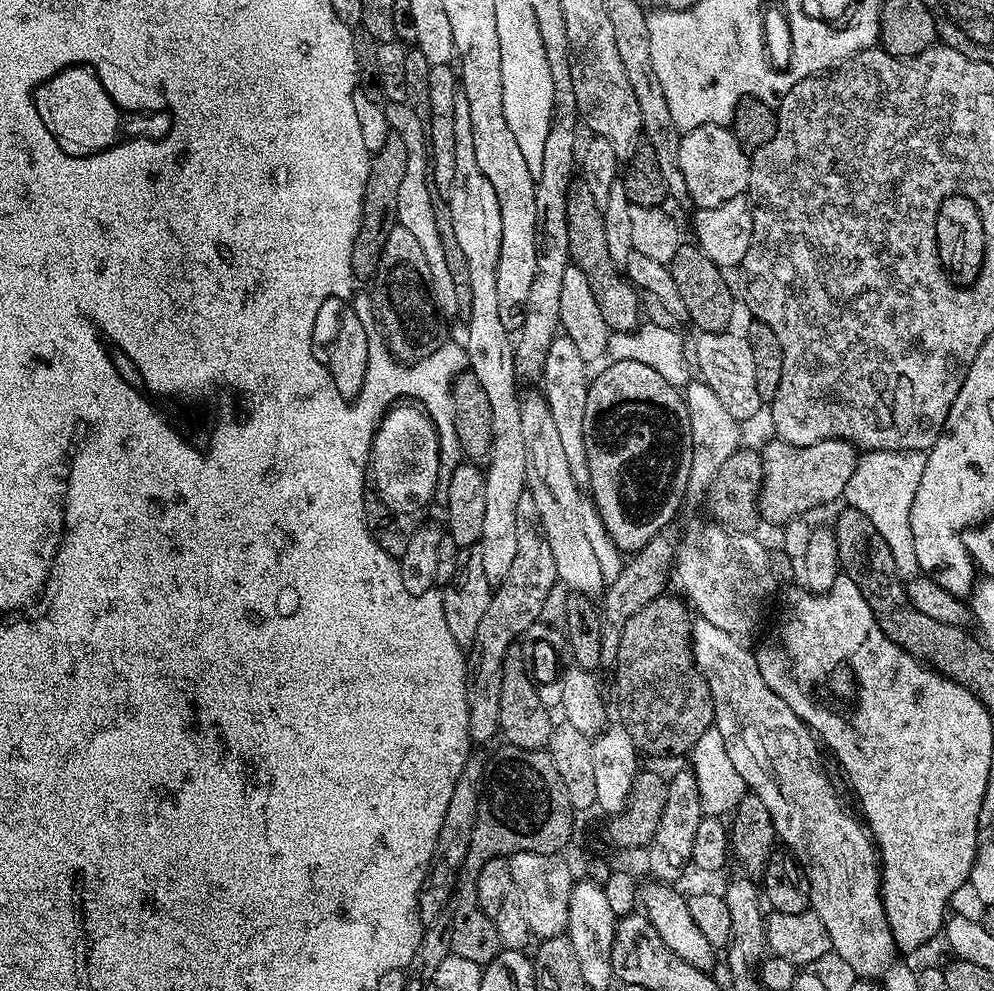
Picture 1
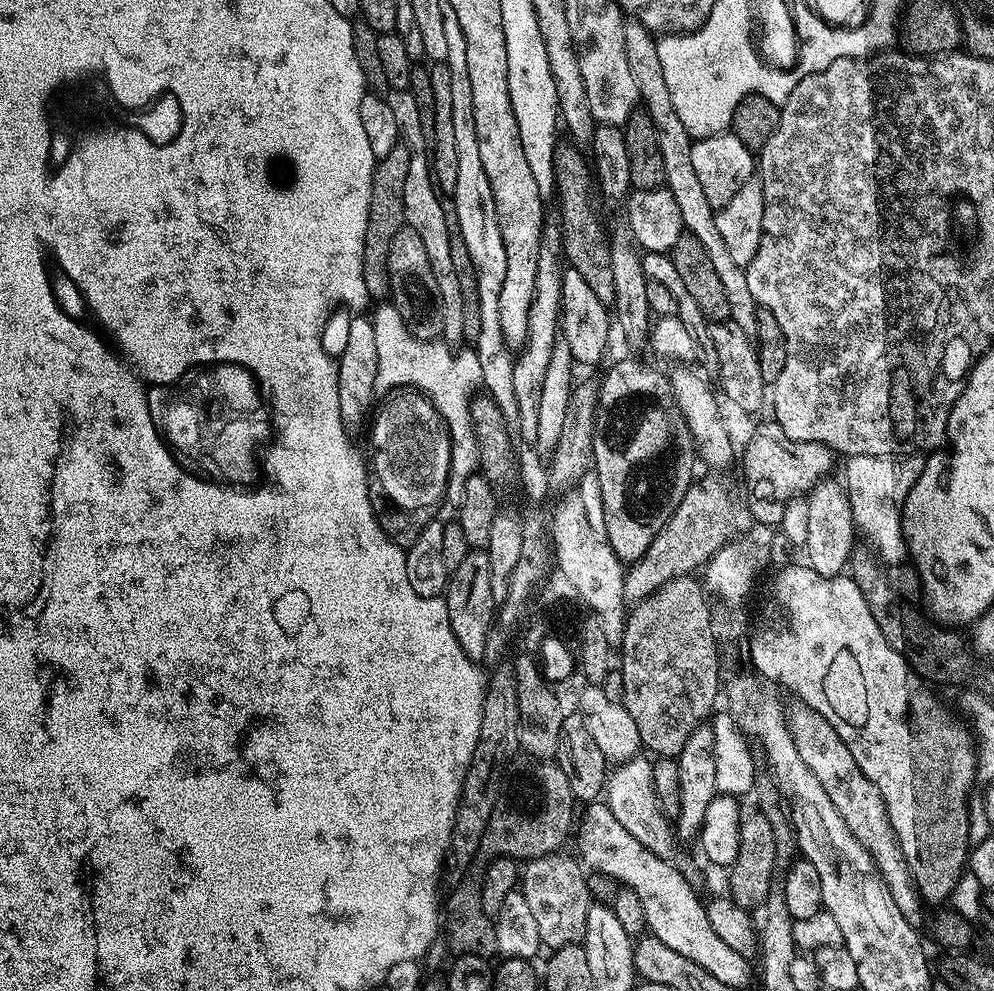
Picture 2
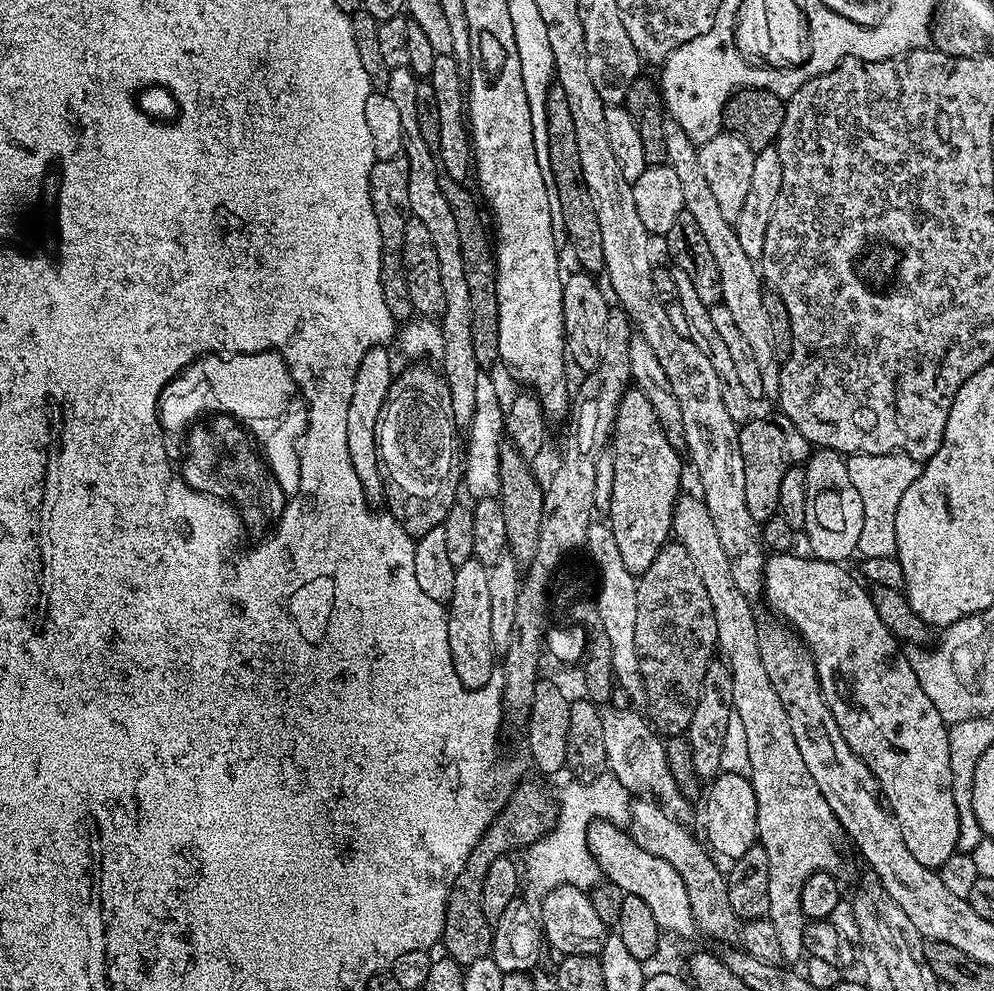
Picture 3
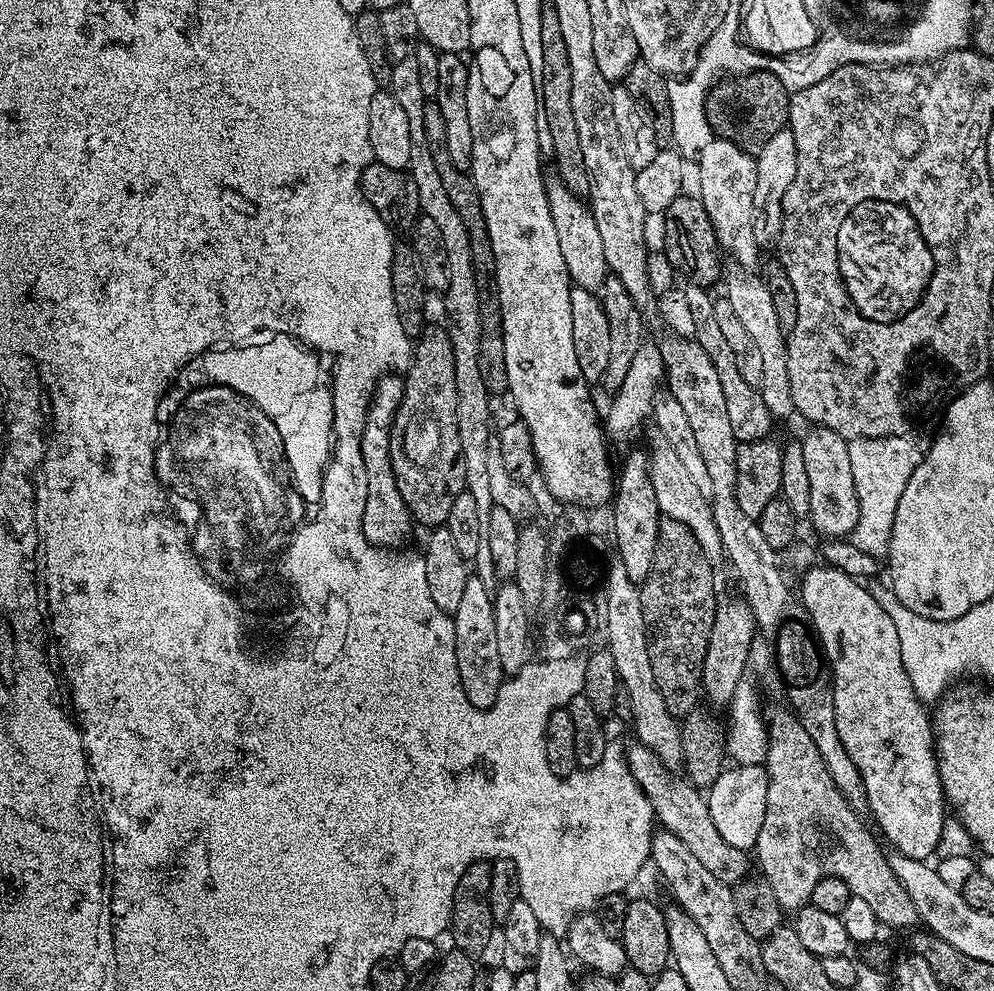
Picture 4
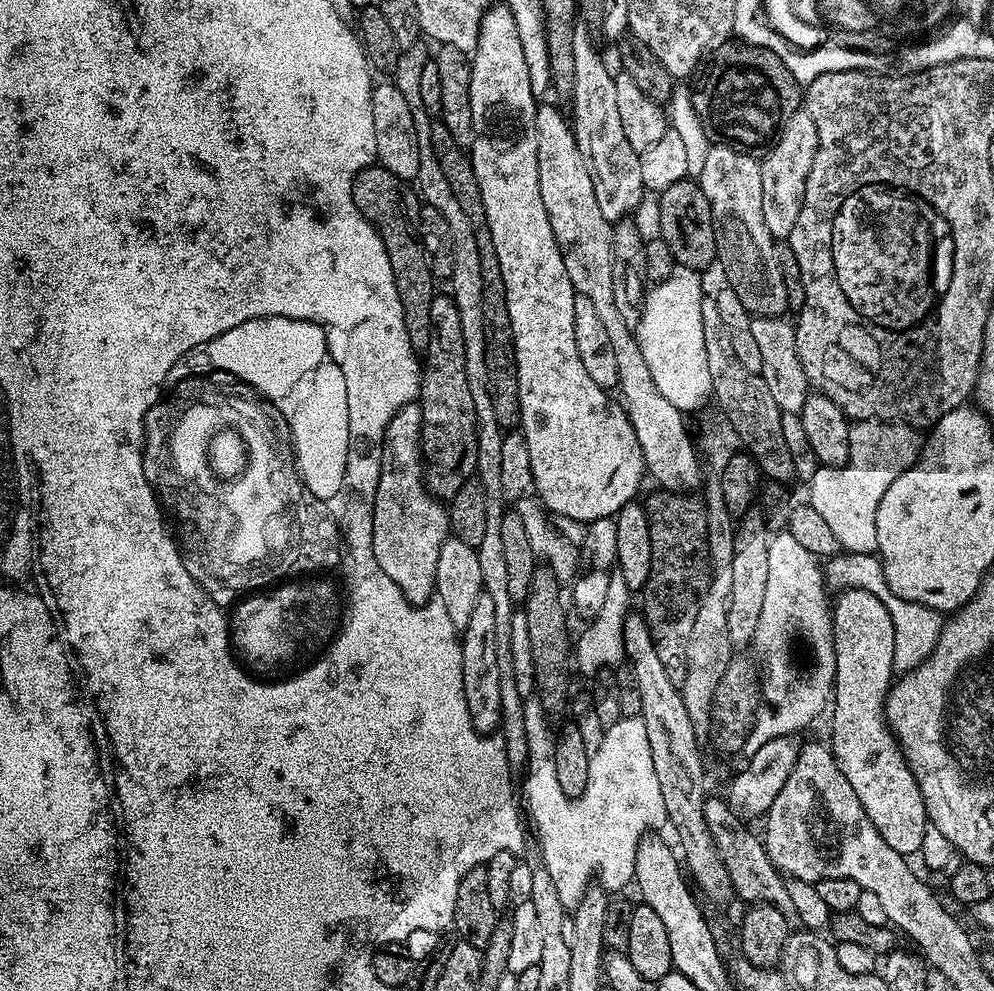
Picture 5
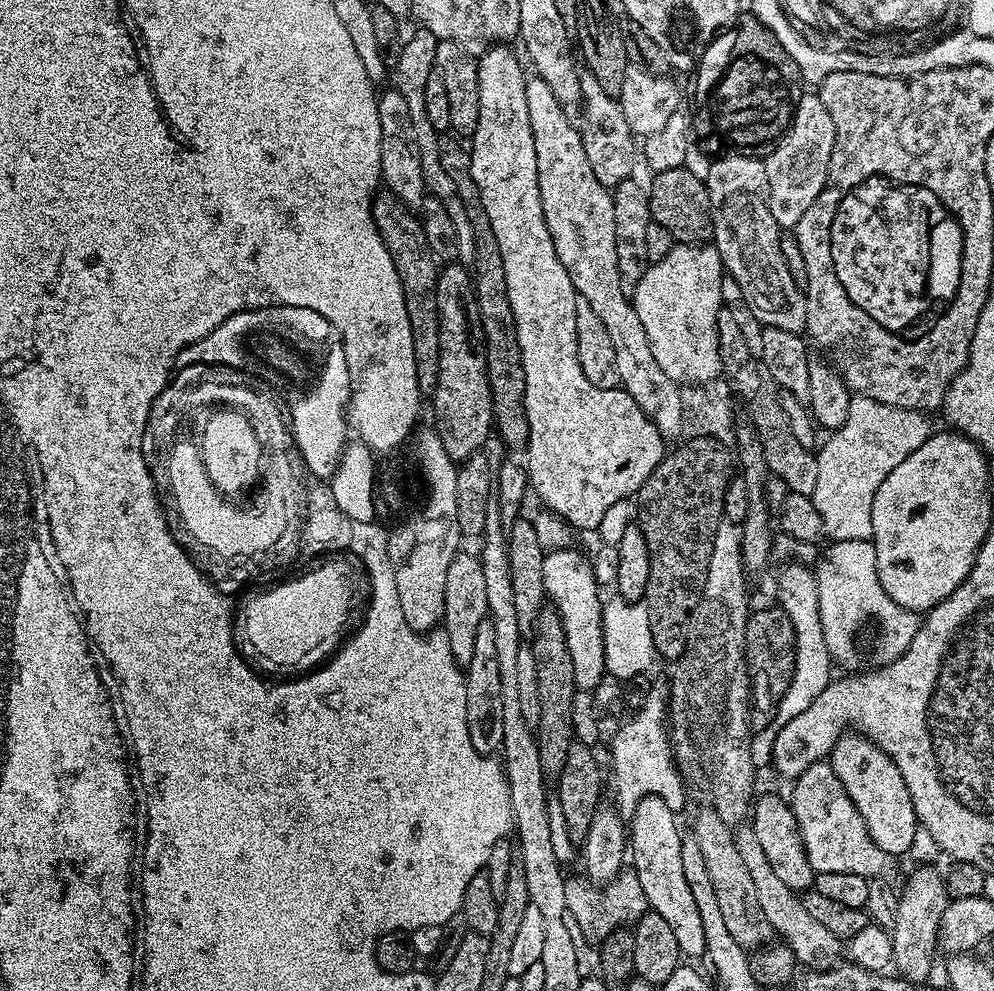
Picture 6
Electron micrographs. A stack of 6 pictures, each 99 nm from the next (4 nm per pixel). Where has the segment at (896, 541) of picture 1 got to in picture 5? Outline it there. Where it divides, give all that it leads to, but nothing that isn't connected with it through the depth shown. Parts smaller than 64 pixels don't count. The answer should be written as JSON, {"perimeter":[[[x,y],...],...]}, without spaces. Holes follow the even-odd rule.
{"perimeter":[[[857,420],[849,430],[848,461],[839,467],[820,466],[814,474],[810,503],[830,525],[845,553],[878,553],[878,504],[890,484],[920,458],[922,436],[911,424],[886,420]]]}

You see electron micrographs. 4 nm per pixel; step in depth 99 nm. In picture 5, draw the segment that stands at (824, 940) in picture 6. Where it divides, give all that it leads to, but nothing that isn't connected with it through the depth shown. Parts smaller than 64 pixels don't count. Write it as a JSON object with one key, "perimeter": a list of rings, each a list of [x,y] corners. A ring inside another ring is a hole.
{"perimeter":[[[705,799],[704,817],[712,835],[712,841],[716,843],[720,861],[726,866],[726,874],[730,874],[733,893],[737,897],[741,896],[742,899],[748,900],[747,902],[767,904],[769,908],[777,908],[784,916],[795,917],[794,902],[790,902],[785,877],[770,862],[764,849],[763,839],[757,833],[755,836],[750,829],[743,828],[739,824],[741,821],[737,813],[733,812],[723,799]]]}

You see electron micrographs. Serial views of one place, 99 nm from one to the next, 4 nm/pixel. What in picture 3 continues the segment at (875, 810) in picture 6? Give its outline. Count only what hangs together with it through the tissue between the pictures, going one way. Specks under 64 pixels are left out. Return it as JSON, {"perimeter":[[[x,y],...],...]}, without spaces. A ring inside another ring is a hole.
{"perimeter":[[[782,552],[769,555],[765,559],[763,599],[768,600],[769,606],[777,612],[773,612],[777,617],[783,618],[795,629],[799,639],[803,640],[807,644],[809,651],[812,652],[816,670],[820,673],[824,701],[830,706],[830,710],[834,714],[834,722],[838,722],[838,730],[842,730],[842,738],[846,738],[850,750],[854,750],[854,754],[858,754],[858,758],[862,758],[864,765],[872,771],[872,777],[876,779],[876,787],[883,803],[888,811],[892,813],[896,825],[902,830],[902,842],[906,842],[906,850],[910,850],[910,854],[914,854],[914,858],[918,858],[918,862],[922,862],[924,868],[938,870],[957,851],[956,843],[959,838],[960,820],[951,793],[949,725],[944,722],[942,715],[938,714],[938,710],[934,708],[934,704],[930,702],[925,691],[922,690],[922,686],[919,685],[918,678],[915,677],[915,672],[911,668],[909,657],[905,653],[900,653],[900,648],[902,649],[901,641],[897,640],[890,630],[886,630],[882,618],[878,618],[878,610],[874,610],[874,602],[869,589],[855,575],[852,577],[844,569],[846,567],[843,563],[817,560],[808,554],[804,554],[804,556],[796,555],[792,552]]]}

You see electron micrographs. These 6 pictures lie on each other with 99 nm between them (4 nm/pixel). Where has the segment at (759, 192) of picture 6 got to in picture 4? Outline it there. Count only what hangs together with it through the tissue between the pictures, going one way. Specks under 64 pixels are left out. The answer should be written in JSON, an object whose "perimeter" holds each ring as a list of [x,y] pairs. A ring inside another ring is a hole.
{"perimeter":[[[712,138],[706,150],[698,157],[700,164],[700,192],[698,199],[704,203],[706,214],[714,226],[716,243],[742,268],[755,269],[760,260],[762,245],[754,238],[754,182],[756,181],[756,156],[744,152],[734,142]]]}

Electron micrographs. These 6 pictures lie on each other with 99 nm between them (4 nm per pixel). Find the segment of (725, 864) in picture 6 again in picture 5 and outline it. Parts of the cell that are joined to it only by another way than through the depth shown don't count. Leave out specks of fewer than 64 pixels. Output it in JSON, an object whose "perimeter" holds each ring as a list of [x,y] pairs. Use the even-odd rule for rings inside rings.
{"perimeter":[[[629,614],[624,620],[624,651],[627,663],[632,663],[632,676],[636,679],[636,692],[640,695],[640,708],[638,714],[644,720],[646,734],[650,737],[650,754],[654,754],[654,775],[658,777],[658,787],[662,789],[662,802],[668,815],[667,823],[672,824],[674,831],[680,835],[680,848],[683,863],[686,865],[687,875],[691,883],[697,889],[701,888],[716,904],[724,904],[728,899],[733,899],[734,893],[730,874],[726,874],[726,866],[720,861],[720,855],[716,849],[716,843],[712,841],[712,835],[708,829],[708,823],[704,817],[704,760],[700,757],[700,744],[698,733],[690,714],[686,710],[681,689],[668,676],[668,668],[662,666],[658,654],[652,645],[648,623],[643,615]]]}

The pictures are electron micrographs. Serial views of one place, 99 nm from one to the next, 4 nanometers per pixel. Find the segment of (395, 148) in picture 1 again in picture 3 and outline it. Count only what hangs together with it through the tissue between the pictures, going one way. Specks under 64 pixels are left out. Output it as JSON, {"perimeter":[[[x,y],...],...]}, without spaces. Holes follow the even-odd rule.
{"perimeter":[[[401,154],[394,158],[377,160],[376,165],[370,170],[370,178],[372,179],[373,200],[380,216],[379,226],[381,226],[384,237],[388,239],[388,247],[385,249],[389,256],[383,256],[383,263],[380,265],[380,287],[392,317],[398,322],[407,322],[412,320],[414,316],[410,277],[404,271],[404,259],[400,249],[394,244],[399,239],[402,220],[412,216],[410,202],[408,201],[408,195],[410,194],[410,162],[407,155]]]}

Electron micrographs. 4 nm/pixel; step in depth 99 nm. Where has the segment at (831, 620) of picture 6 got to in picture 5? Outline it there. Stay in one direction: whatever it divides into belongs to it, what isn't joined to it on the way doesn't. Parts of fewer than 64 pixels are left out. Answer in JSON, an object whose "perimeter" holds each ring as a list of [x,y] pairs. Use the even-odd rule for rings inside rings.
{"perimeter":[[[857,552],[839,553],[825,563],[824,573],[825,583],[831,591],[866,590],[868,594],[873,594],[874,597],[878,598],[882,606],[885,606],[886,610],[889,611],[891,621],[894,623],[894,662],[892,665],[897,673],[911,672],[936,648],[937,640],[946,623],[943,613],[898,598],[886,582],[885,570],[877,555],[864,555]]]}

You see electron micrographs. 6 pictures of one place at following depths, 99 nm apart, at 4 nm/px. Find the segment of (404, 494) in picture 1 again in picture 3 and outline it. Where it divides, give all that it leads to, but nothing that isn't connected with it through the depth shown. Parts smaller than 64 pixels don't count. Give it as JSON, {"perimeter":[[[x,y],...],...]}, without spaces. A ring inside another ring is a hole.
{"perimeter":[[[416,362],[411,365],[413,368],[395,373],[386,402],[380,407],[380,423],[376,429],[376,443],[384,452],[389,471],[396,477],[397,484],[415,496],[432,496],[432,492],[444,484],[444,476],[448,476],[448,456],[452,456],[452,464],[462,464],[462,444],[456,441],[458,429],[450,406],[450,390],[443,375],[435,367],[427,368],[426,364]]]}

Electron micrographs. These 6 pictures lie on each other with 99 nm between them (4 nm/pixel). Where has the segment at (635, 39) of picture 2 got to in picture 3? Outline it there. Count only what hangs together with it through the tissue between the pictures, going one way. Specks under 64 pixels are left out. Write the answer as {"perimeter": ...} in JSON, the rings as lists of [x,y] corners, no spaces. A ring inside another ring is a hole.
{"perimeter":[[[675,118],[665,119],[662,134],[666,138],[666,163],[672,167],[674,174],[682,185],[682,202],[684,211],[698,222],[698,230],[706,238],[706,246],[714,253],[714,263],[718,265],[718,274],[722,274],[722,302],[726,310],[734,317],[738,330],[746,342],[750,342],[750,350],[754,353],[754,362],[758,362],[758,375],[762,378],[764,396],[776,398],[780,395],[780,370],[782,362],[776,357],[774,350],[774,334],[770,334],[770,317],[767,316],[762,298],[765,289],[762,287],[762,276],[754,261],[743,252],[738,243],[738,234],[733,221],[727,220],[714,199],[714,193],[706,182],[706,174],[702,174],[700,149],[697,141],[686,138],[682,126],[678,126]]]}

